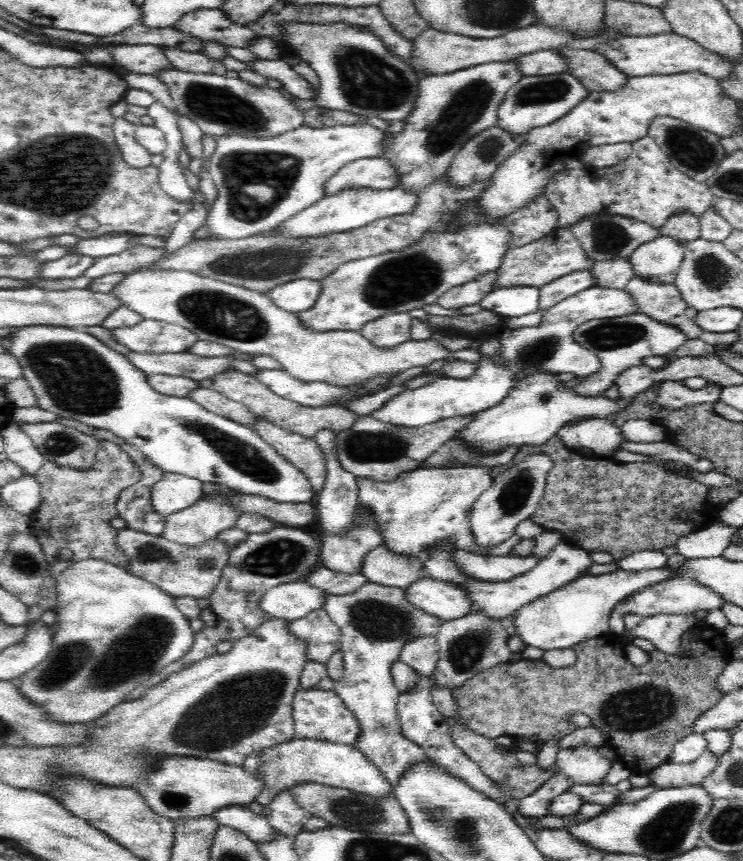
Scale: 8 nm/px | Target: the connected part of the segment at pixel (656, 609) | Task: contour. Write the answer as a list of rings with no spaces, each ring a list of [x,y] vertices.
[[[694,578],[664,580],[634,591],[624,598],[624,600],[620,599],[620,602],[617,602],[613,608],[606,626],[608,627],[609,633],[619,637],[624,632],[624,618],[627,615],[648,617],[656,614],[692,614],[695,610],[704,609],[710,611],[722,609],[722,606],[727,603],[724,597],[720,597],[708,585],[696,581]]]

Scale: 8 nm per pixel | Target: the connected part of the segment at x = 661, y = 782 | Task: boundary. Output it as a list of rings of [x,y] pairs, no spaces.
[[[708,746],[691,763],[674,764],[667,761],[652,768],[647,775],[650,777],[650,785],[656,788],[680,788],[680,786],[690,786],[690,784],[701,784],[706,777],[714,773],[718,762],[720,762],[718,755]]]

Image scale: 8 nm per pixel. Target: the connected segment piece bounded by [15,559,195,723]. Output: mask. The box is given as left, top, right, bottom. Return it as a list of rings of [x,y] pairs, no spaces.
[[[86,559],[72,563],[58,576],[57,624],[48,658],[15,680],[20,694],[34,701],[58,723],[92,723],[122,701],[150,676],[181,659],[194,644],[190,618],[176,606],[175,597],[156,585],[133,576],[125,568],[105,560]]]

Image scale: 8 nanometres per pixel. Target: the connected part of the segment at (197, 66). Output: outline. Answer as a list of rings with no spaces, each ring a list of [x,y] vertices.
[[[162,45],[161,51],[168,57],[174,67],[181,71],[226,74],[226,65],[222,61],[212,59],[200,52],[189,52],[180,48]]]

